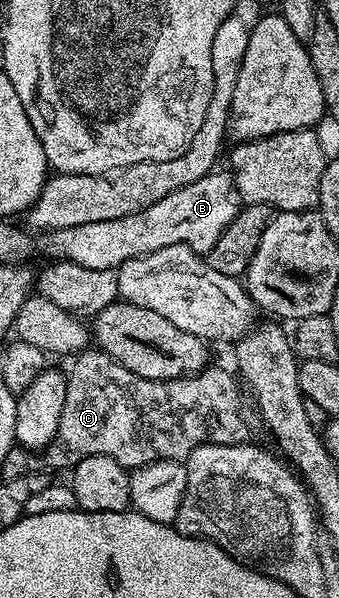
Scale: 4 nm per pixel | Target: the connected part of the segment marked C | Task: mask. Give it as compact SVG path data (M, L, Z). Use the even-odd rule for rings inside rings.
M84 350L74 360L71 372L66 373L65 406L59 422L57 442L52 443L50 455L60 456L70 462L78 462L90 456L108 456L122 468L134 470L158 460L182 461L202 444L241 444L248 439L247 420L239 409L236 377L231 377L223 368L208 366L194 376L150 380L125 370L125 366L118 364L112 356L106 356L98 350Z

